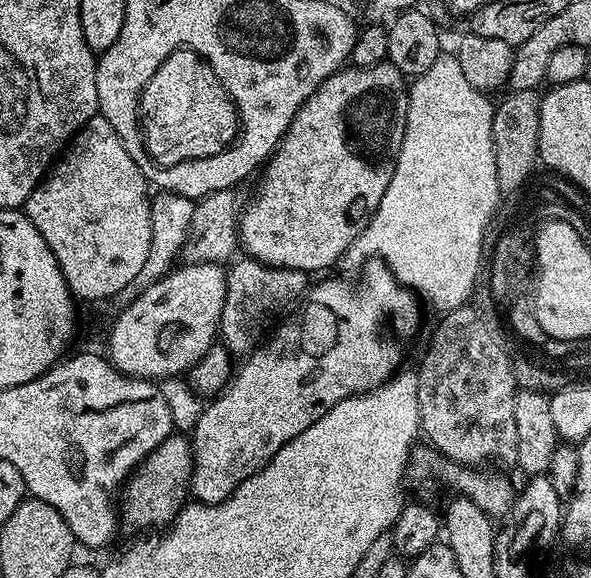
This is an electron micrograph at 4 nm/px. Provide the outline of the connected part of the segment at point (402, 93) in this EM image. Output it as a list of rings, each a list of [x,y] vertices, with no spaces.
[[[385,61],[369,67],[345,66],[336,71],[300,106],[288,132],[259,176],[260,188],[240,213],[240,241],[249,256],[271,267],[305,273],[336,263],[360,235],[360,222],[378,209],[402,149],[408,112],[406,76]]]

